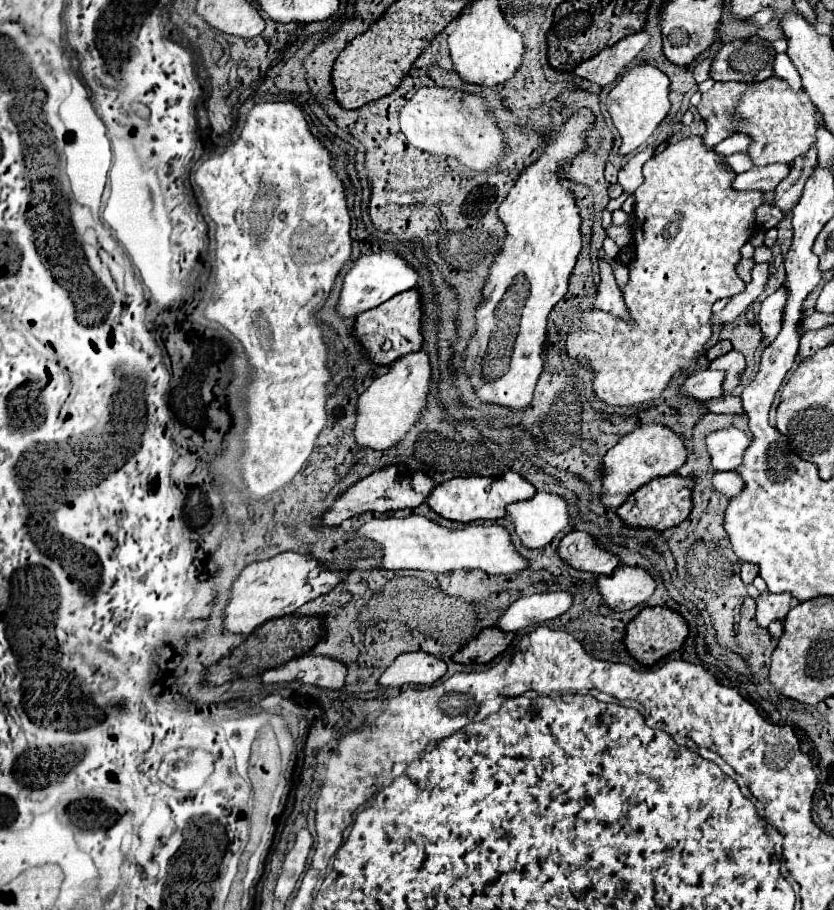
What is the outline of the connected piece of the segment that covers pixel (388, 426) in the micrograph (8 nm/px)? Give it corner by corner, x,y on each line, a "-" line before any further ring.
425,350
395,360
389,372
375,378
357,400
357,414
353,428
357,448
387,450
395,446
423,414
429,384
431,384
431,366

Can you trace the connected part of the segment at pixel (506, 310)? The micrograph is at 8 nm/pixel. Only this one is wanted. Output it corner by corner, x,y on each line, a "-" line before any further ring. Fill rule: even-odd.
583,108
577,114
569,118
565,126
559,130
559,138
555,142
549,142
541,154
541,158
531,164
527,170
523,170
517,184
511,188
507,198
497,210
499,220
505,224
505,242
495,256
489,276
485,280
485,286
481,290
483,300
475,310
477,330
467,340
467,348
461,354
463,368
469,374
469,380
473,384
473,390
481,402
499,404
509,408
511,412
523,412
533,398
535,384
543,372
543,352
547,342
547,314
551,308
565,296
567,292
567,280
575,266
575,260
581,250
581,216
575,206
573,194
561,184
559,168
561,162
575,158
585,148
585,132
593,126
593,114
591,110

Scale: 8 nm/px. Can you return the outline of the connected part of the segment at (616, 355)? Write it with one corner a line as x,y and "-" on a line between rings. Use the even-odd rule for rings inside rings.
699,136
683,138
677,144
671,144
663,152
655,154
649,162
645,162
643,176
645,176
645,182
633,194
635,196
635,220
631,224
631,232
633,232
633,244
635,244
635,258
629,264
629,282
621,288
625,306
627,306
627,310
631,314
629,324
627,324
627,320
613,318
613,314
603,312
603,310
583,310
581,312
581,320
573,322
569,332
567,332
567,356
573,362
577,362
581,366
589,366
593,370
593,394
595,394
595,398
601,400
603,404
623,406
623,408
629,408
629,406
635,406
635,404
643,404
643,402
651,402
651,400
659,398
661,392
669,386
669,382
673,378
689,376
693,370
697,370
697,366
699,366
697,364
697,356
701,354
705,342
713,334
713,324
711,324
713,312
711,312
711,306
719,298
727,298
727,296
733,296
733,294
739,294
739,292
745,290
745,282
737,276
735,266
741,260
741,254
739,254
741,246
745,242
749,242
749,238
757,232
753,212
755,212
757,206
763,204
763,194
759,194
757,190
753,190
753,192
735,192
731,188
731,182
733,182
735,174
723,164
723,158
719,154
715,154
711,148
703,146

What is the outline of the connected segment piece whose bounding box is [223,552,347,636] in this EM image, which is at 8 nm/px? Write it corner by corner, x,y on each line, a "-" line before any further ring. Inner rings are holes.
283,552
269,560
247,564
231,586
227,606
223,610
223,630
233,634
251,634
257,626
267,620
293,614
305,602
327,594
335,584
339,584
347,572
319,570
319,562
311,556
301,556
295,552

